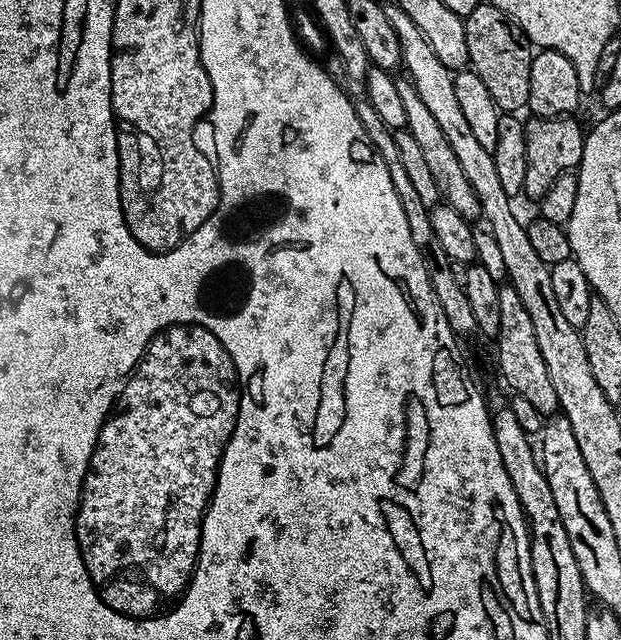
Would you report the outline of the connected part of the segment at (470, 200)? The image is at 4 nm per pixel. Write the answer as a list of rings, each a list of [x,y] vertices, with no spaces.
[[[399,75],[395,77],[395,82],[397,92],[401,94],[401,104],[405,106],[406,129],[409,131],[409,135],[413,135],[417,147],[421,147],[421,155],[424,157],[426,165],[429,166],[429,172],[433,174],[433,183],[437,183],[440,198],[461,216],[468,219],[478,218],[481,212],[477,191],[473,191],[473,183],[469,183],[469,179],[465,179],[465,171],[457,159],[457,154],[453,151],[453,147],[449,147],[449,139],[445,139],[445,134],[441,132],[437,119],[433,119],[431,112],[425,108],[421,95],[417,95],[410,79]]]

